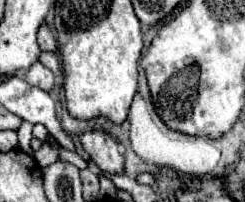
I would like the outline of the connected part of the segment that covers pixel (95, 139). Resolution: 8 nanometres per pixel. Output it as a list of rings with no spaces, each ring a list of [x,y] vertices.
[[[87,131],[81,135],[81,145],[89,153],[89,159],[105,173],[123,173],[125,159],[117,151],[117,141],[105,131]]]

